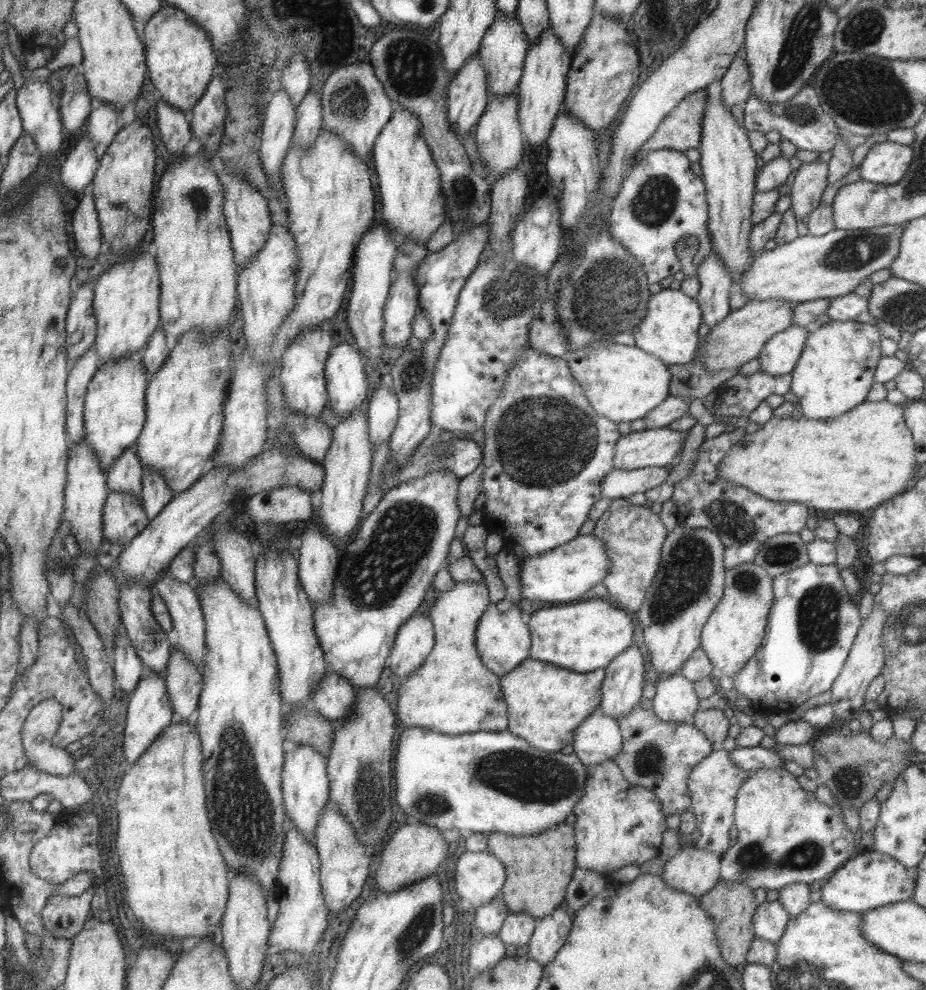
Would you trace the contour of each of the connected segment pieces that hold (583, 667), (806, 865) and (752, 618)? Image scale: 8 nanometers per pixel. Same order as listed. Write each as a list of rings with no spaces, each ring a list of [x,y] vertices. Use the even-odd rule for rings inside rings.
[[[588,600],[533,612],[527,624],[531,632],[529,656],[574,672],[605,669],[611,660],[633,644],[634,638],[633,614],[612,604],[612,601]]]
[[[784,767],[749,770],[735,797],[734,826],[739,830],[738,836],[721,856],[721,878],[726,882],[742,883],[752,890],[780,890],[792,883],[810,885],[822,878],[829,879],[857,853],[854,833],[843,816],[834,813],[830,805],[822,803],[814,792],[802,788],[799,780]]]
[[[755,562],[742,563],[727,570],[723,597],[719,600],[718,606],[714,608],[710,618],[708,618],[701,634],[703,649],[713,666],[717,666],[723,675],[733,678],[735,672],[744,667],[748,659],[754,656],[766,636],[768,616],[773,604],[773,578],[768,575],[768,572],[762,566],[758,566]]]

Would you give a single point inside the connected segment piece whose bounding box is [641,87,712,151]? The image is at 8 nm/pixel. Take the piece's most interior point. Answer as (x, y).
(681, 130)

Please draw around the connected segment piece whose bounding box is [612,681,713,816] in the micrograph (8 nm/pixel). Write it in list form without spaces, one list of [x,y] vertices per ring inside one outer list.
[[[645,682],[641,700],[627,715],[617,718],[622,735],[622,748],[613,761],[620,767],[624,778],[634,786],[649,788],[658,797],[664,814],[690,815],[691,792],[688,788],[690,773],[712,751],[713,742],[689,722],[667,723],[656,716],[653,698],[656,686]]]

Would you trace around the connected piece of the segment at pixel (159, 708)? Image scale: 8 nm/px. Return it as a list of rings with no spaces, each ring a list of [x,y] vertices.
[[[146,670],[142,680],[131,693],[127,708],[127,721],[123,752],[129,764],[136,762],[138,757],[157,739],[157,736],[175,719],[175,712],[166,688],[165,675]]]

